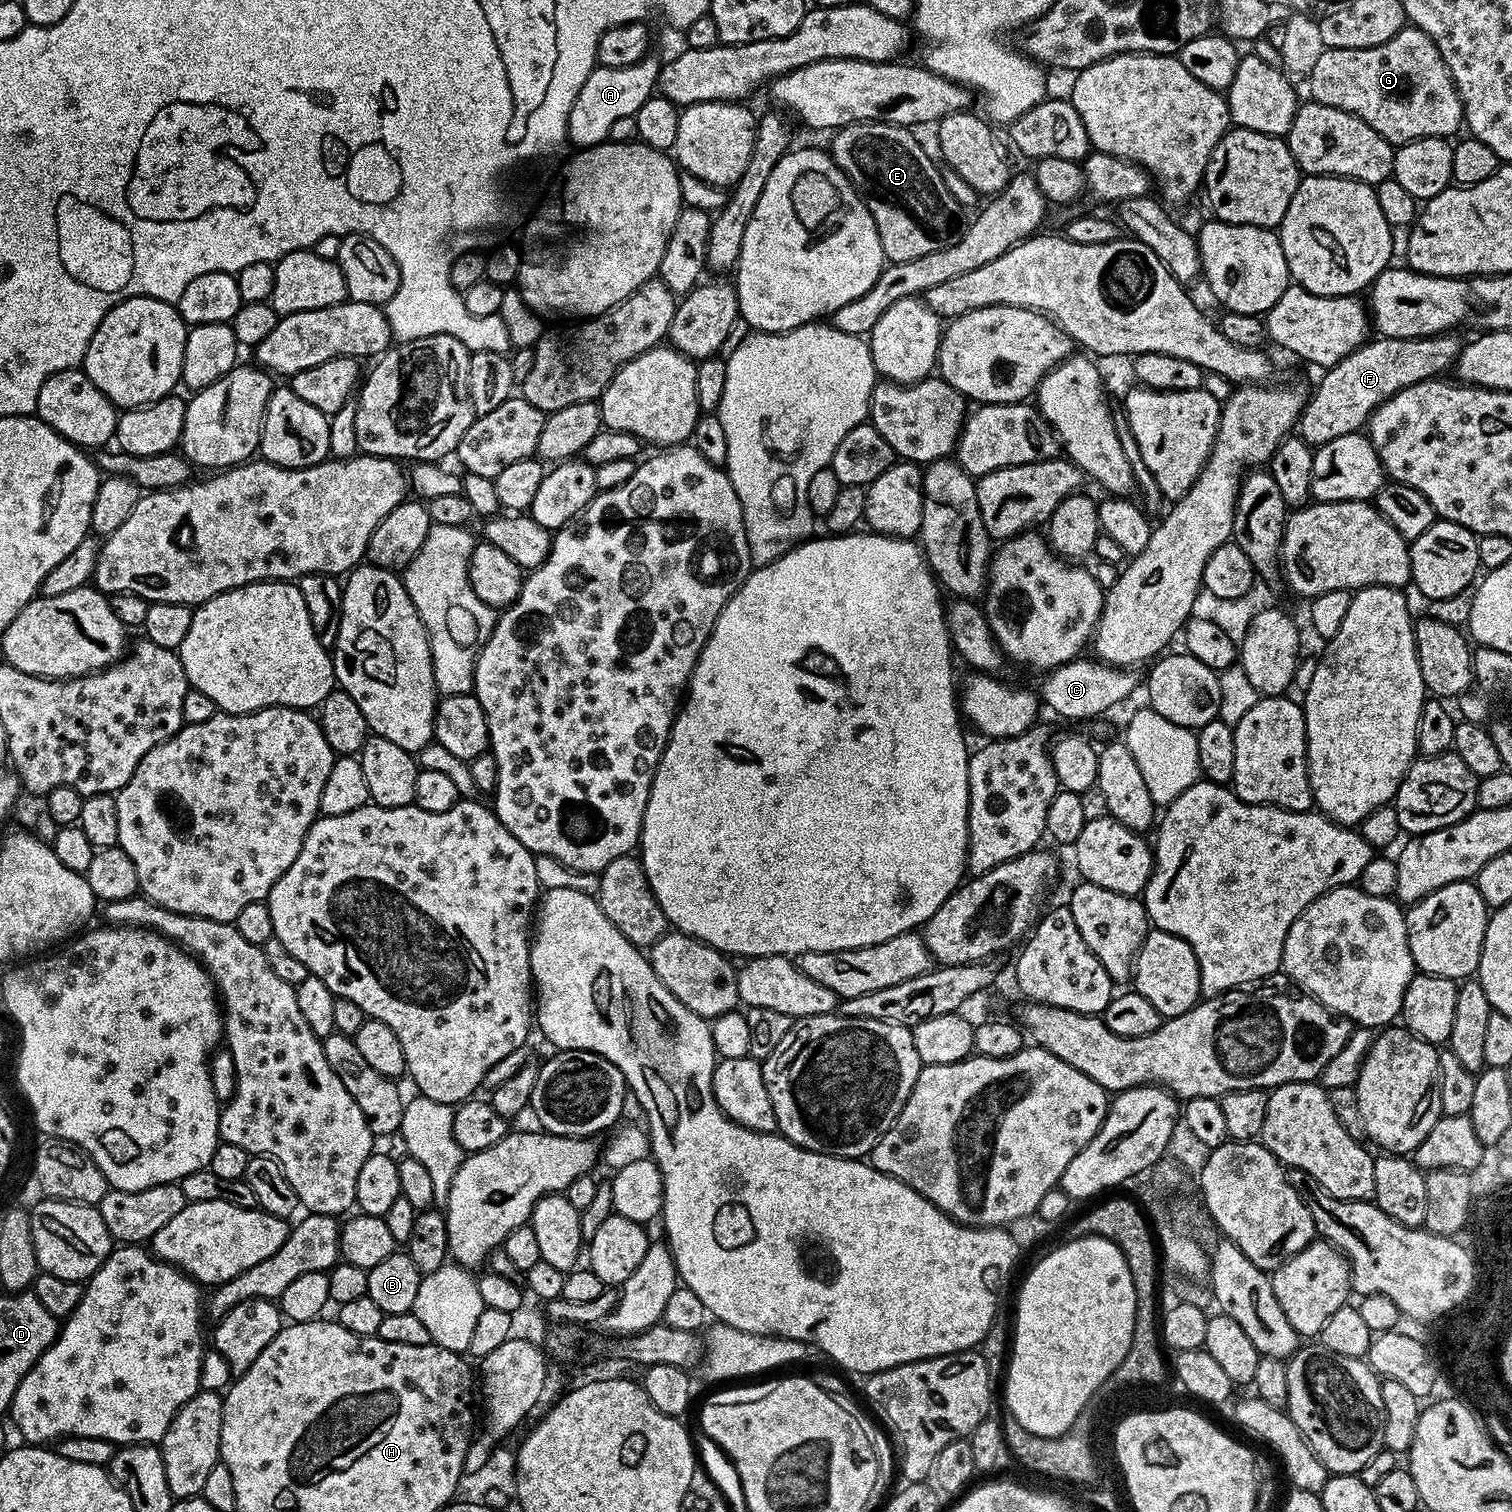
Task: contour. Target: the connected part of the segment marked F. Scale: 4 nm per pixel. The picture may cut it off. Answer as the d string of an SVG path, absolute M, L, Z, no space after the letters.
M1456 334L1423 336L1420 340L1399 340L1389 336L1369 339L1358 350L1342 358L1321 375L1324 377L1305 399L1304 409L1300 411L1300 439L1310 446L1319 446L1334 442L1334 438L1342 438L1342 434L1361 431L1367 425L1373 410L1395 392L1445 373L1442 371L1453 365L1460 355L1461 347L1462 340Z

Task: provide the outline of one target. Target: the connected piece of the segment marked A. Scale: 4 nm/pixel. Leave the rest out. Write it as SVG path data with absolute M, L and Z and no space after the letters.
M649 54L634 66L625 68L595 67L592 73L582 82L582 90L578 90L578 98L574 98L574 106L570 106L568 119L568 139L577 149L594 148L605 143L610 134L610 125L618 118L635 116L642 102L649 100L657 91L660 79L661 61Z

